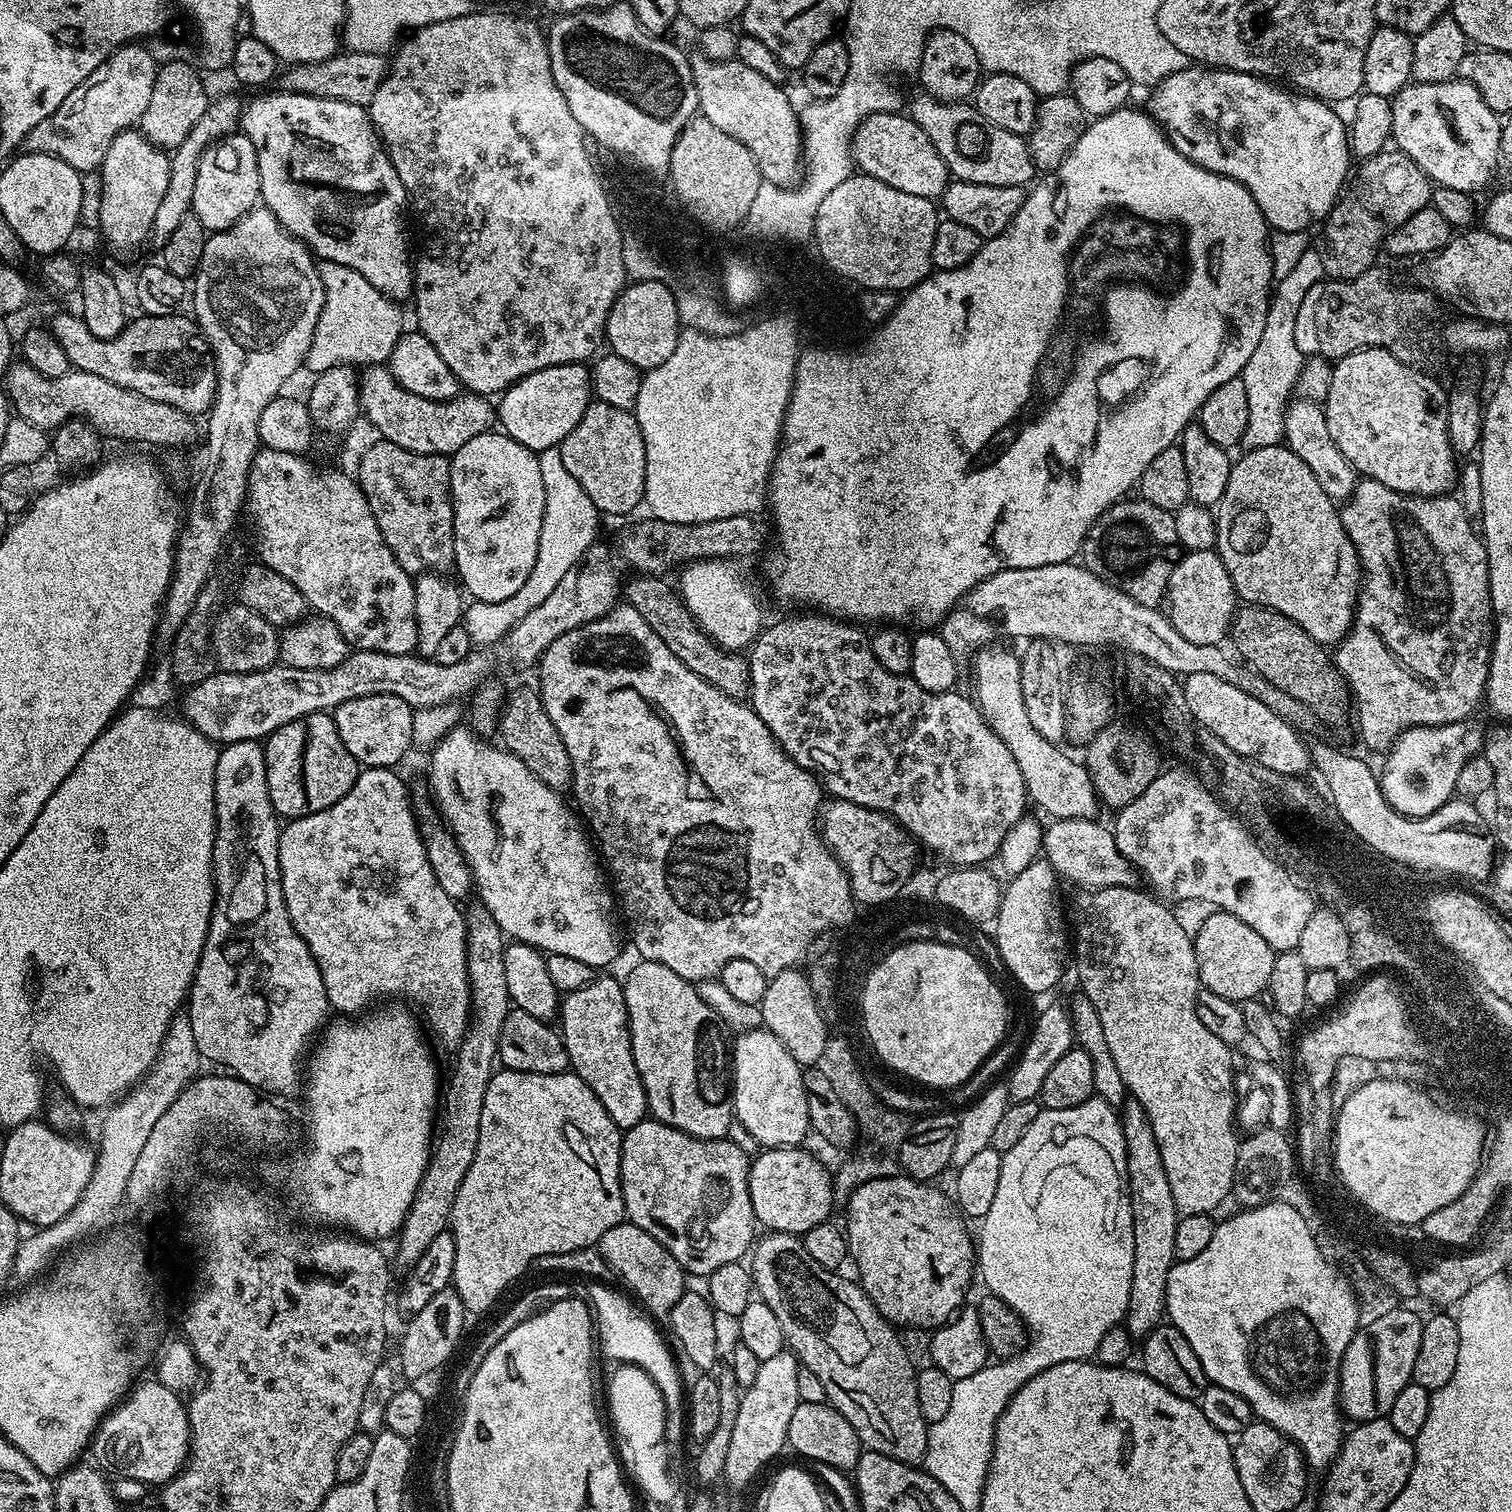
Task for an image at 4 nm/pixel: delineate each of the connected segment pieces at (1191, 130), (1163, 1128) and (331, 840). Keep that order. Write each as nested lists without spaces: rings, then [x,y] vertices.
[[[1189,66],[1181,72],[1171,72],[1151,92],[1147,111],[1174,150],[1208,172],[1244,186],[1254,202],[1258,202],[1258,210],[1262,210],[1269,229],[1276,232],[1308,230],[1311,224],[1319,225],[1341,199],[1344,179],[1348,176],[1350,132],[1331,103],[1289,90],[1262,76],[1211,66]]]
[[[1125,886],[1122,888],[1098,888],[1095,890],[1088,890],[1083,893],[1084,896],[1080,900],[1080,909],[1076,912],[1076,932],[1074,928],[1074,960],[1076,956],[1076,976],[1080,979],[1079,991],[1085,998],[1092,1003],[1094,1010],[1098,1014],[1098,1018],[1102,1022],[1102,1034],[1106,1046],[1110,1050],[1110,1058],[1114,1058],[1114,1066],[1118,1066],[1118,1074],[1122,1074],[1122,1082],[1126,1082],[1131,1099],[1139,1102],[1142,1110],[1146,1110],[1146,1118],[1150,1118],[1150,1126],[1154,1126],[1154,1138],[1158,1138],[1158,1151],[1162,1154],[1162,1166],[1166,1166],[1166,1179],[1170,1181],[1170,1190],[1174,1193],[1174,1206],[1179,1210],[1181,1216],[1189,1216],[1190,1214],[1212,1214],[1215,1213],[1215,1208],[1223,1202],[1224,1199],[1229,1199],[1232,1191],[1232,1184],[1235,1182],[1235,1158],[1236,1149],[1238,1145],[1237,1125],[1234,1123],[1234,1117],[1237,1115],[1238,1091],[1232,1085],[1232,1052],[1233,1049],[1229,1045],[1222,1042],[1222,1038],[1218,1038],[1215,1034],[1210,1034],[1210,1030],[1206,1030],[1206,1026],[1202,1026],[1202,1021],[1198,1019],[1196,1013],[1196,996],[1200,993],[1201,982],[1199,978],[1198,962],[1195,961],[1195,946],[1193,944],[1193,937],[1188,934],[1187,930],[1180,925],[1180,920],[1171,912],[1167,903],[1161,902],[1155,895],[1149,894],[1147,891],[1139,892],[1139,887]]]
[[[364,768],[360,773],[360,777],[354,782],[354,786],[340,799],[338,802],[334,802],[334,806],[330,806],[326,810],[318,810],[317,812],[311,812],[309,816],[298,816],[289,819],[287,823],[281,827],[280,830],[280,841],[278,842],[278,866],[280,867],[280,877],[282,878],[282,894],[286,898],[286,910],[290,914],[290,922],[294,922],[294,930],[298,930],[298,934],[308,944],[310,954],[314,958],[314,962],[318,966],[318,970],[322,974],[322,982],[326,986],[326,994],[328,995],[328,1003],[333,1009],[336,1008],[337,1013],[340,1014],[360,1014],[365,1011],[364,1008],[367,1004],[375,1005],[376,999],[379,996],[405,996],[409,1000],[407,1003],[411,1005],[413,1009],[422,1017],[424,1015],[423,1023],[428,1023],[427,1031],[437,1036],[444,1044],[452,1044],[452,1046],[459,1045],[460,1041],[464,1037],[464,1033],[468,1029],[469,1012],[472,1011],[472,1000],[471,1000],[471,986],[468,980],[467,970],[467,926],[465,924],[465,913],[462,911],[461,905],[457,901],[450,898],[450,894],[446,894],[446,890],[442,890],[442,886],[438,886],[438,878],[434,878],[434,870],[430,870],[430,858],[426,858],[426,846],[422,842],[420,837],[420,825],[416,823],[416,814],[414,811],[413,801],[408,801],[408,788],[400,781],[399,771],[390,768]]]

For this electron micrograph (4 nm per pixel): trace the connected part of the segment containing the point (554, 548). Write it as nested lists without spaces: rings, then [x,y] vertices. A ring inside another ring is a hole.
[[[559,447],[547,448],[538,455],[538,467],[542,469],[542,486],[546,489],[546,510],[542,514],[542,534],[538,538],[538,558],[534,562],[534,570],[530,570],[530,578],[522,582],[522,590],[502,602],[487,604],[481,600],[472,600],[464,609],[462,626],[466,634],[470,634],[470,642],[478,648],[489,648],[498,642],[516,624],[530,614],[530,610],[542,606],[550,594],[562,582],[565,574],[575,564],[579,564],[588,553],[588,549],[597,543],[596,531],[600,528],[602,514],[590,502],[586,490],[578,486],[574,474],[566,470],[562,462]]]

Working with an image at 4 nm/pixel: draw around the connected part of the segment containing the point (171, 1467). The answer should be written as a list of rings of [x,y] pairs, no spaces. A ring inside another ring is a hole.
[[[154,1378],[142,1380],[101,1420],[96,1428],[95,1436],[92,1437],[90,1452],[101,1460],[99,1463],[105,1469],[113,1468],[117,1472],[115,1474],[117,1477],[138,1480],[145,1486],[151,1486],[151,1484],[163,1486],[180,1473],[181,1468],[184,1467],[184,1461],[188,1459],[188,1443],[190,1442],[188,1409],[181,1393],[166,1390],[166,1386],[162,1386]]]

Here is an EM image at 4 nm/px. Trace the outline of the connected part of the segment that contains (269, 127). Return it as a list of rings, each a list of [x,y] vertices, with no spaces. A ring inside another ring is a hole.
[[[277,90],[247,102],[239,127],[254,142],[258,154],[263,207],[272,211],[288,233],[307,244],[320,260],[338,262],[362,274],[383,296],[404,302],[413,295],[414,264],[408,261],[408,240],[404,237],[404,204],[406,208],[410,197],[376,135],[365,105]]]

